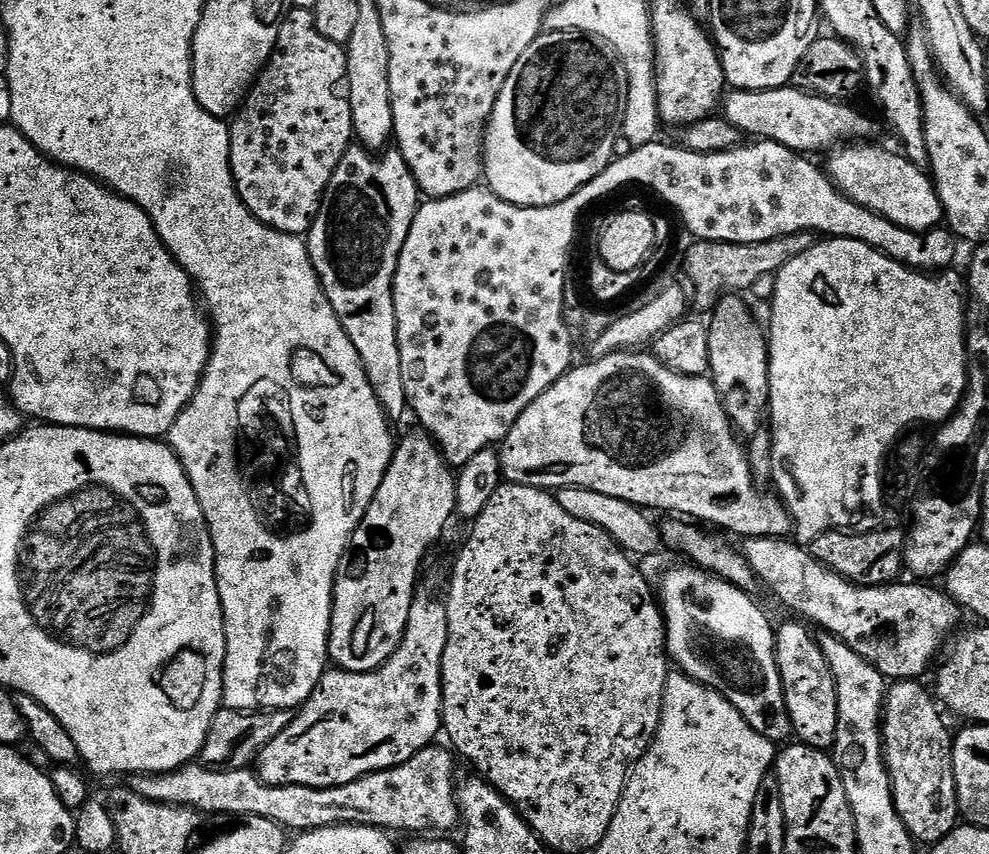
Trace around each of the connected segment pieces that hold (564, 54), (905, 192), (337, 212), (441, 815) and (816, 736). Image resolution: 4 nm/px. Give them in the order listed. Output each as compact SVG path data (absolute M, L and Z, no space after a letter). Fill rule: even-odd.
M543 31L538 39L530 42L530 46L526 46L526 54L522 54L518 58L514 70L510 70L510 74L498 94L498 102L494 106L492 117L488 120L484 133L483 179L495 196L519 208L549 208L573 196L579 188L586 186L586 182L598 178L598 174L602 174L602 170L606 170L608 165L612 163L618 152L616 140L618 142L618 125L621 123L622 115L622 96L619 91L616 93L616 74L618 78L618 72L616 68L616 72L612 69L613 57L607 52L608 57L599 47L601 45L592 37L581 32L571 31Z
M848 142L831 149L827 156L828 179L842 195L858 202L858 206L866 206L874 214L911 232L928 232L944 220L944 207L929 173L906 157L883 152L872 142Z
M350 146L335 168L319 213L311 221L310 234L306 236L311 264L319 276L327 300L350 342L354 342L354 350L358 350L366 378L389 421L402 419L408 408L406 386L402 386L402 354L398 350L392 286L397 260L421 200L417 180L410 174L405 159L397 149L390 148L374 155L362 146Z
M429 746L414 754L405 764L384 772L371 772L337 788L311 788L297 784L270 786L260 783L252 770L221 770L200 762L185 764L173 772L136 774L130 787L142 798L159 804L178 804L222 816L261 816L281 824L285 830L326 828L329 824L371 824L373 828L393 830L409 828L412 834L424 834L427 828L437 828L444 834L447 828L461 823L456 804L458 775L453 753L447 747Z
M796 623L800 624L784 624L776 628L776 664L780 667L780 677L784 687L786 710L788 711L788 722L795 739L799 743L809 744L812 748L828 750L836 743L836 731L838 730L836 679L822 654L819 639L815 635L812 637L813 629L807 623Z

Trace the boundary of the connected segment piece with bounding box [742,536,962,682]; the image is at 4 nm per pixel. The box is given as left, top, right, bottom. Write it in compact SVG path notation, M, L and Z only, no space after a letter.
M754 536L743 544L743 558L761 585L764 583L790 611L797 612L797 617L817 629L824 628L820 630L850 646L889 681L923 677L940 643L942 648L957 631L962 609L947 591L927 588L924 582L857 584L830 570L815 560L807 547L788 538Z

